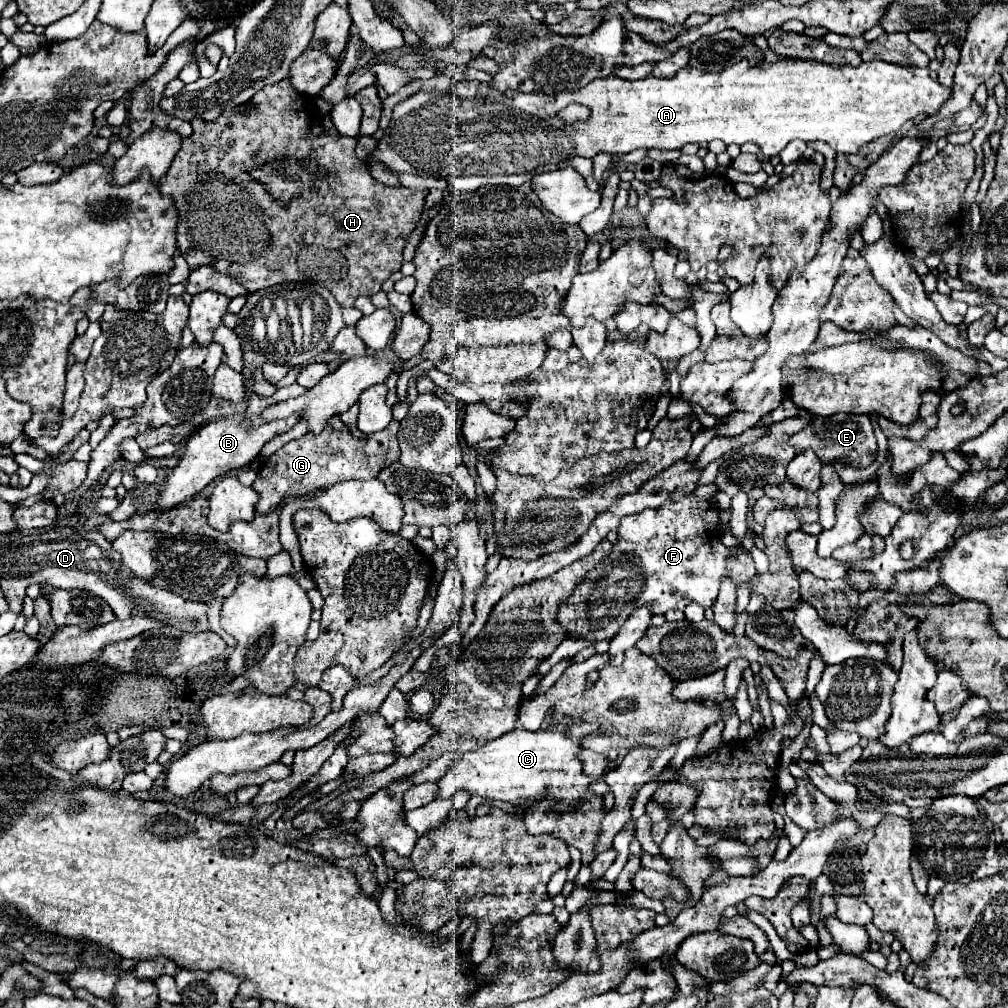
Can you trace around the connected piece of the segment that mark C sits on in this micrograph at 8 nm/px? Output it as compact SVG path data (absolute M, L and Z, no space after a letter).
M580 724L568 730L562 730L562 726L550 726L540 732L516 728L508 734L502 734L500 738L488 740L474 750L464 752L462 760L452 762L450 770L436 780L436 798L452 798L454 792L462 788L472 796L480 796L494 804L518 804L524 798L536 796L576 800L588 792L588 786L592 782L600 780L584 776L580 760L576 758L582 736L592 734L594 730L594 724Z

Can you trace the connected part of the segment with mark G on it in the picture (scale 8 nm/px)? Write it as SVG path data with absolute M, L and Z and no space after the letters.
M334 416L328 420L326 428L320 434L310 432L300 440L284 444L278 452L274 452L270 458L262 462L258 478L252 484L252 488L260 494L256 512L270 514L288 496L314 494L316 490L328 488L342 480L374 478L382 466L394 462L400 456L396 432L398 432L398 422L392 420L384 430L368 436L368 440L360 440L348 432L348 426L338 416Z

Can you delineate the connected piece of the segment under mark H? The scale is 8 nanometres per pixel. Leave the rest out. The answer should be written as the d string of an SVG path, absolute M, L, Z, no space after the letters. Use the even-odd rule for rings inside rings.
M290 78L264 86L264 90L252 98L252 110L246 114L244 110L232 108L216 122L190 122L194 134L182 140L182 148L174 156L172 166L166 172L166 180L160 182L160 194L174 200L178 214L178 250L186 258L190 270L210 264L222 274L236 278L248 292L282 282L312 282L328 288L340 306L354 306L358 296L378 294L382 290L382 282L388 280L392 272L400 270L404 262L404 246L422 216L428 192L376 182L368 166L364 166L354 154L356 138L334 136L320 122L322 118L316 110L314 98L296 92ZM282 158L296 158L298 162L304 162L304 170L310 174L322 172L322 178L314 180L312 190L292 198L288 204L278 202L266 188L262 188L262 182L248 174L264 164L272 164L272 160L274 164L276 160L280 164Z

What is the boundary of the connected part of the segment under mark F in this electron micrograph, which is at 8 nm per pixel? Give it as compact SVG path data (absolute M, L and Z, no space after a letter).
M686 494L678 502L664 502L660 510L642 510L640 514L624 516L618 526L618 542L612 546L612 554L604 558L590 574L584 578L582 588L574 592L572 598L568 598L560 606L560 622L566 626L570 636L580 638L594 638L604 640L616 634L618 626L640 606L648 606L652 614L666 614L672 608L684 610L690 602L698 602L700 606L714 606L718 590L720 590L720 578L728 574L736 584L752 580L756 574L754 560L744 548L726 548L720 542L718 530L722 530L718 522L718 506L716 502L708 502L704 498L696 498L692 494Z

